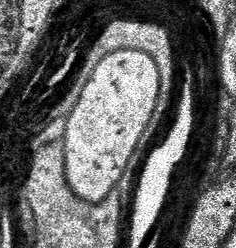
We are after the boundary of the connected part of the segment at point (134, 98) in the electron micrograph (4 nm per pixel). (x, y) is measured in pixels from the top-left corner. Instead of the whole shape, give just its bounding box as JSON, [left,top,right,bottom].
[64,50,162,204]

